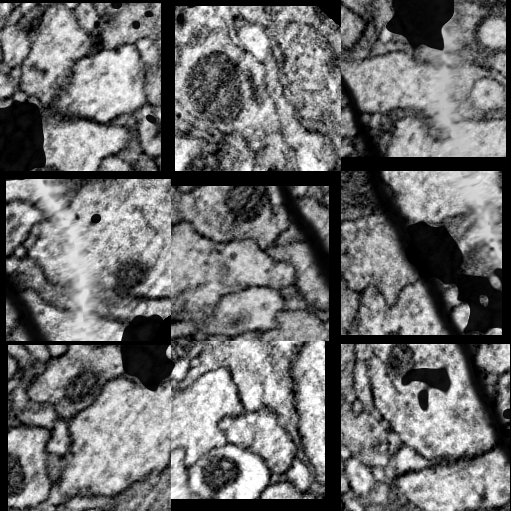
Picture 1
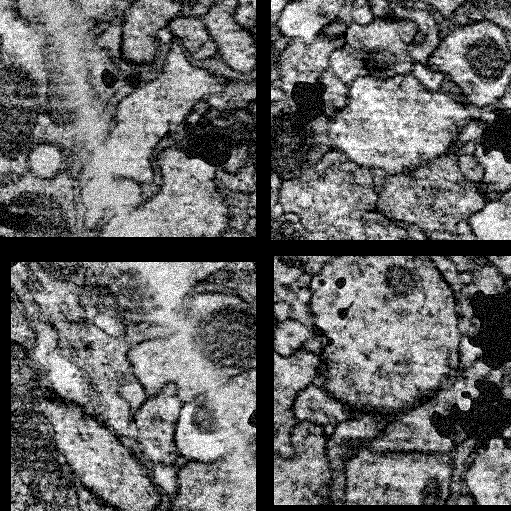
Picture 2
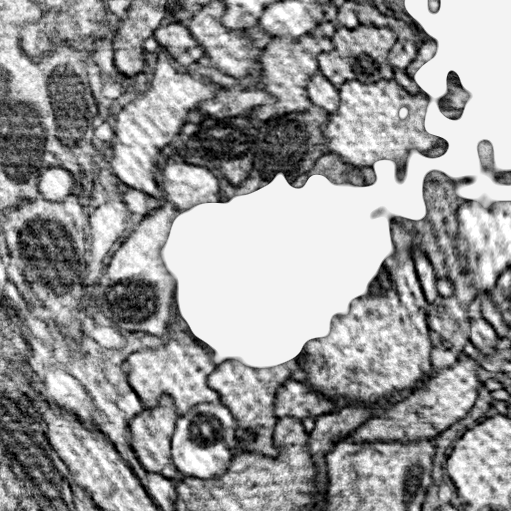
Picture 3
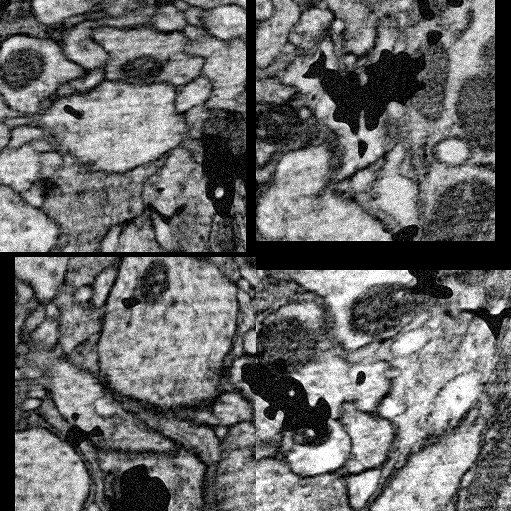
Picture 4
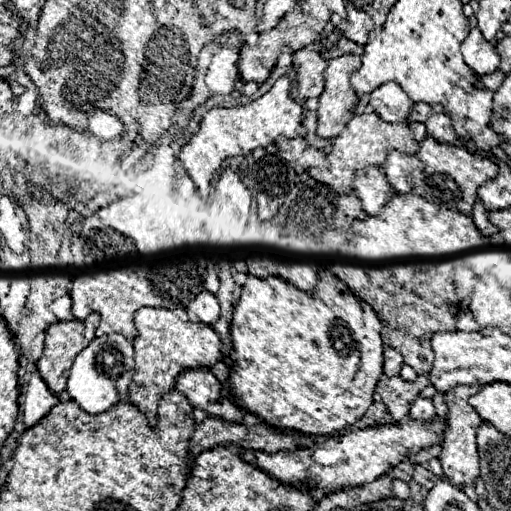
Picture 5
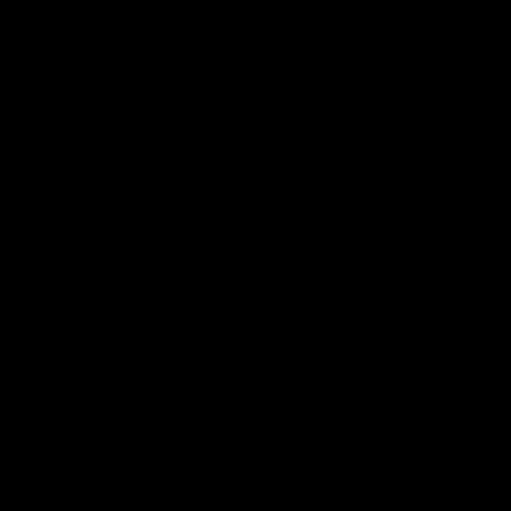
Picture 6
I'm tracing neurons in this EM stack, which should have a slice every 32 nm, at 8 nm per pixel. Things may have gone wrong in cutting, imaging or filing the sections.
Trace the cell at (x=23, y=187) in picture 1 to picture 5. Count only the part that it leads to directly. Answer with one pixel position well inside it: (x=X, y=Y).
(x=163, y=342)

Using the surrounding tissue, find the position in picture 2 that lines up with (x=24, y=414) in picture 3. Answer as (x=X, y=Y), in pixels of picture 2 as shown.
(x=30, y=413)

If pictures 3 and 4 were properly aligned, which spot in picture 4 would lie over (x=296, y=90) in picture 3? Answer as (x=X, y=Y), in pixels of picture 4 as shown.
(x=221, y=91)

